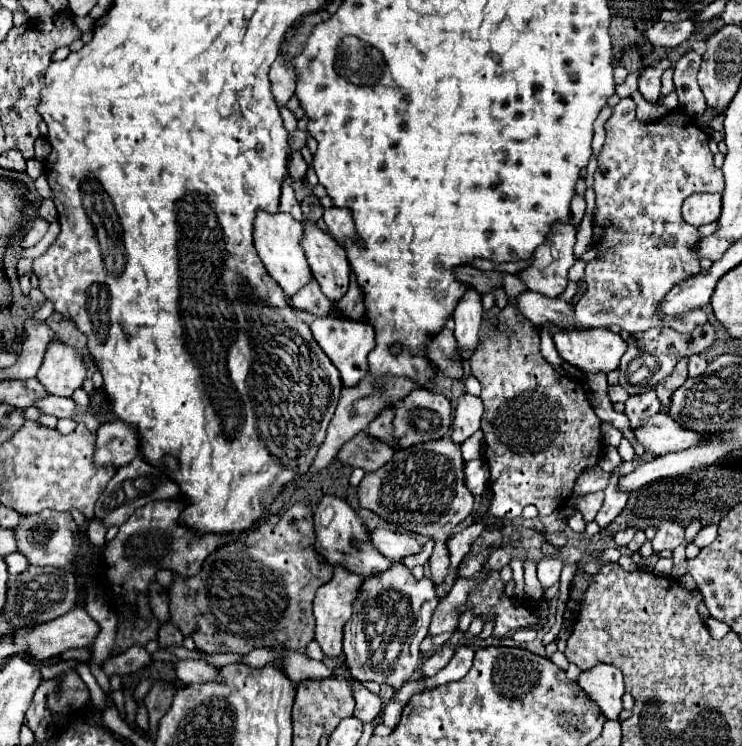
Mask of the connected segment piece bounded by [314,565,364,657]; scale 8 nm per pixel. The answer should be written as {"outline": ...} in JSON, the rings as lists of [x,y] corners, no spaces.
{"outline":[[[342,565],[334,567],[334,577],[328,581],[328,585],[322,585],[316,591],[314,599],[314,617],[316,617],[316,635],[314,639],[320,643],[322,651],[330,657],[340,657],[342,653],[342,629],[352,615],[352,603],[360,595],[360,585],[364,583],[364,577],[356,573],[348,573]]]}

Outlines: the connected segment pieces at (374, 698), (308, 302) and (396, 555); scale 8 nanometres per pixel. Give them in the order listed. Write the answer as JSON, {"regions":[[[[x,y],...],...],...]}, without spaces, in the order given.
{"regions":[[[[354,681],[354,701],[356,701],[356,709],[354,709],[354,715],[362,721],[362,723],[368,723],[372,721],[380,709],[382,709],[382,701],[378,695],[374,695],[372,691],[368,691],[364,687],[364,683],[360,681]]],[[[312,279],[308,285],[304,285],[304,289],[300,289],[300,293],[296,293],[296,297],[292,297],[292,305],[316,315],[326,315],[332,307],[332,301],[320,293],[320,285],[316,285],[316,279]]],[[[378,527],[370,531],[370,537],[372,537],[372,545],[376,545],[376,549],[390,561],[400,561],[406,555],[420,551],[420,545],[416,543],[416,539],[402,533],[394,533],[390,529]]]]}

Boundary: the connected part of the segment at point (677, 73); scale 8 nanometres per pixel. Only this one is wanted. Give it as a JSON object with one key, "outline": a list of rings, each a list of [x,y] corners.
{"outline":[[[688,51],[674,65],[674,85],[676,85],[676,93],[680,101],[678,109],[688,111],[692,117],[702,115],[708,109],[704,95],[700,91],[700,85],[696,81],[700,61],[702,57],[696,51]]]}

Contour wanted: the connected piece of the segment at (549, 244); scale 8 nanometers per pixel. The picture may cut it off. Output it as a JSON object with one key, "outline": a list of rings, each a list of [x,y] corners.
{"outline":[[[572,217],[568,219],[568,223],[554,223],[548,237],[544,239],[542,245],[536,247],[534,251],[534,257],[532,257],[532,263],[518,271],[518,279],[530,289],[530,291],[536,291],[536,293],[542,293],[546,297],[558,297],[566,285],[568,285],[568,269],[574,265],[576,257],[574,257],[574,241],[576,241],[576,225],[572,221]]]}

